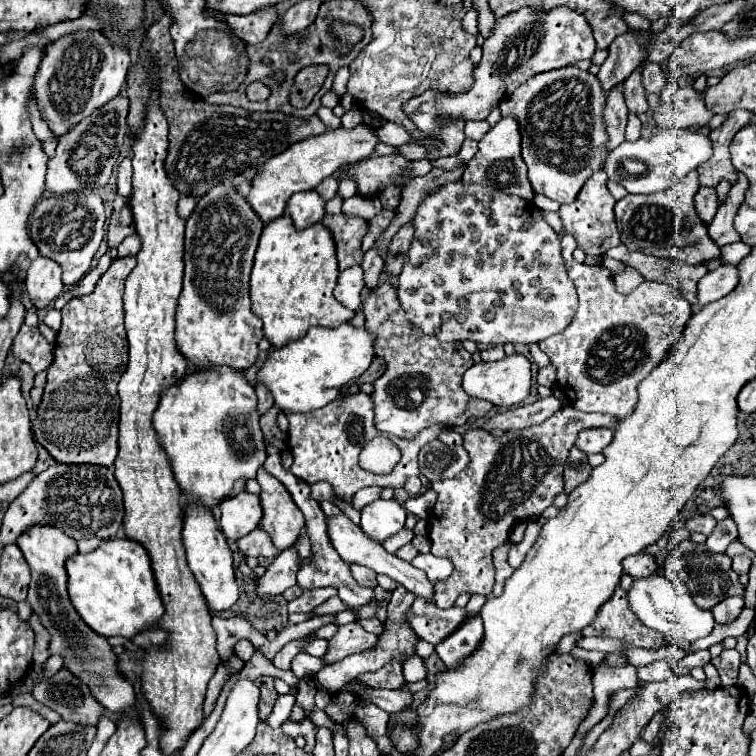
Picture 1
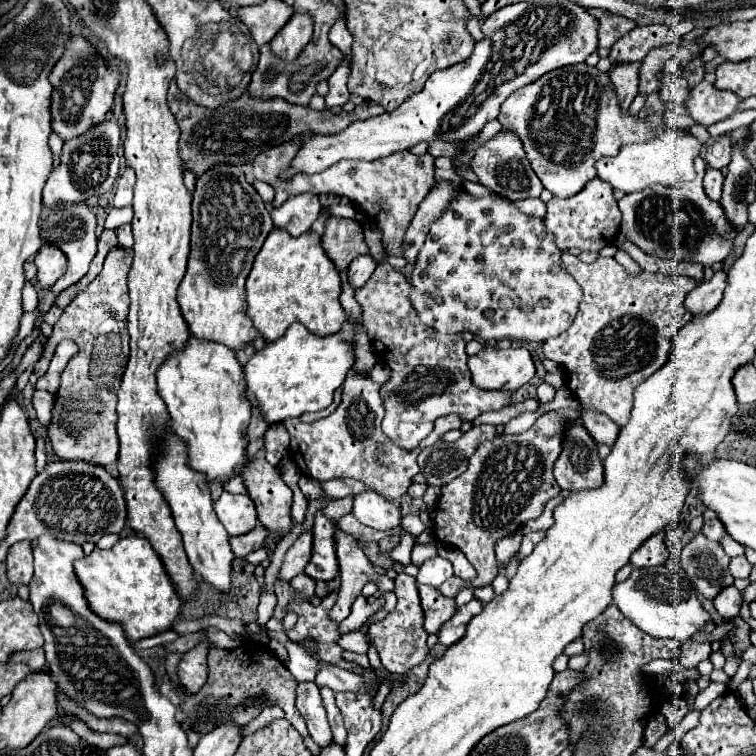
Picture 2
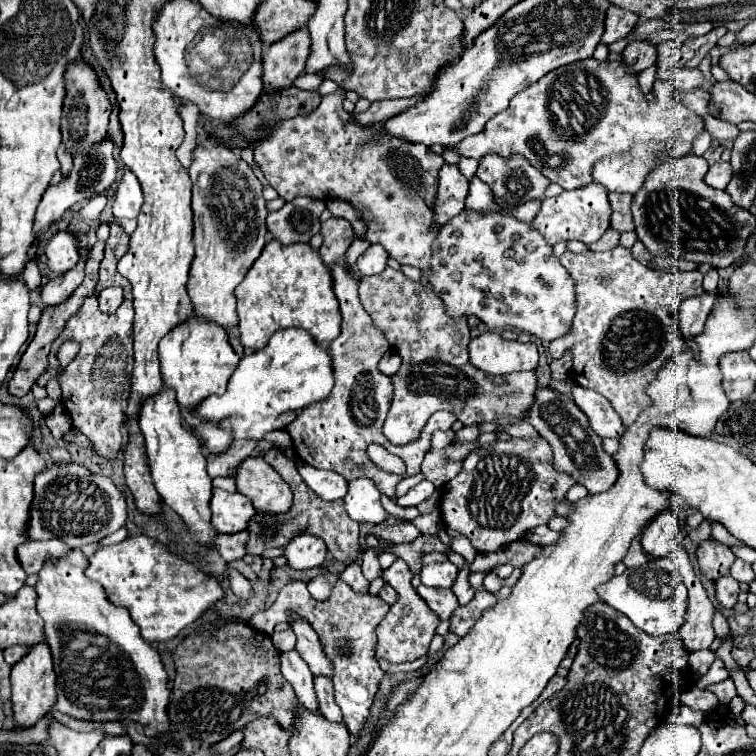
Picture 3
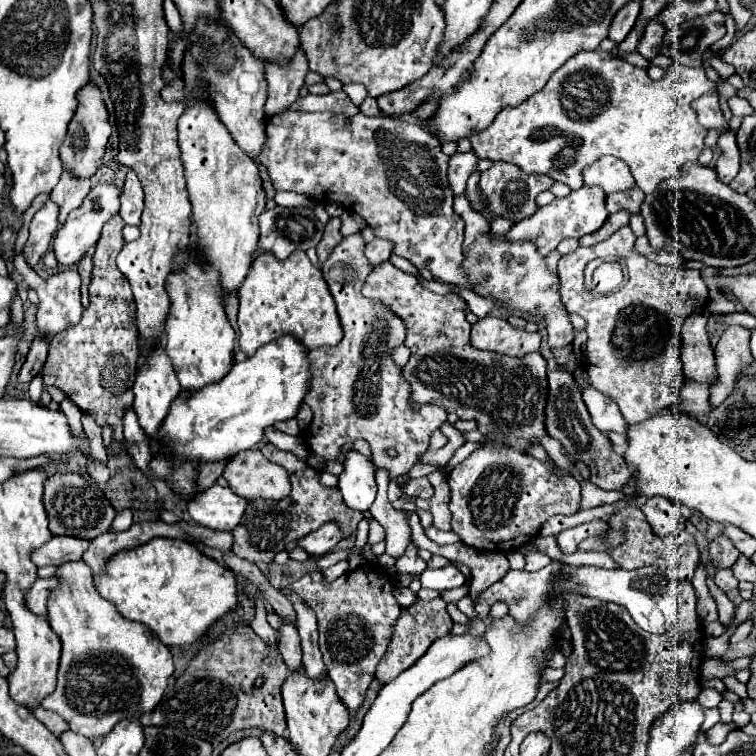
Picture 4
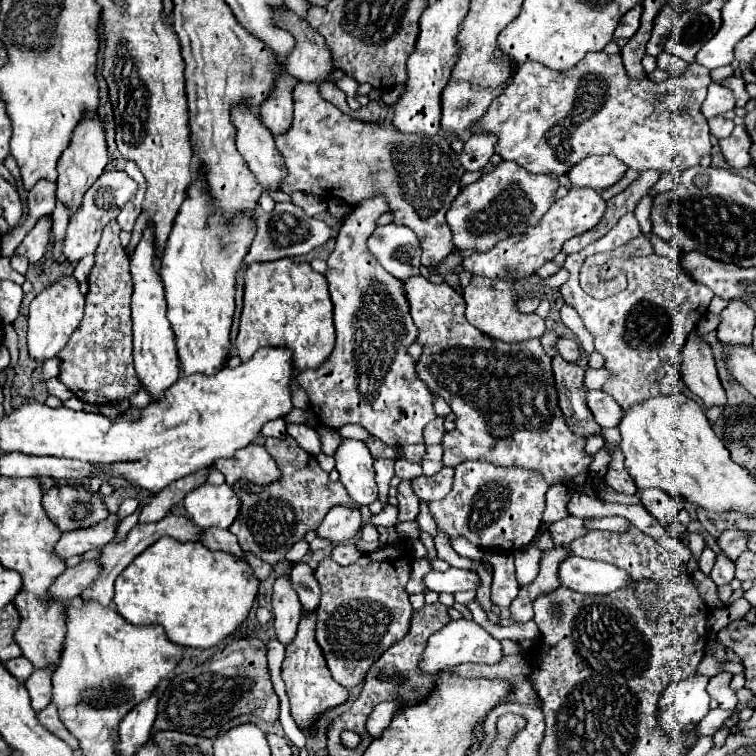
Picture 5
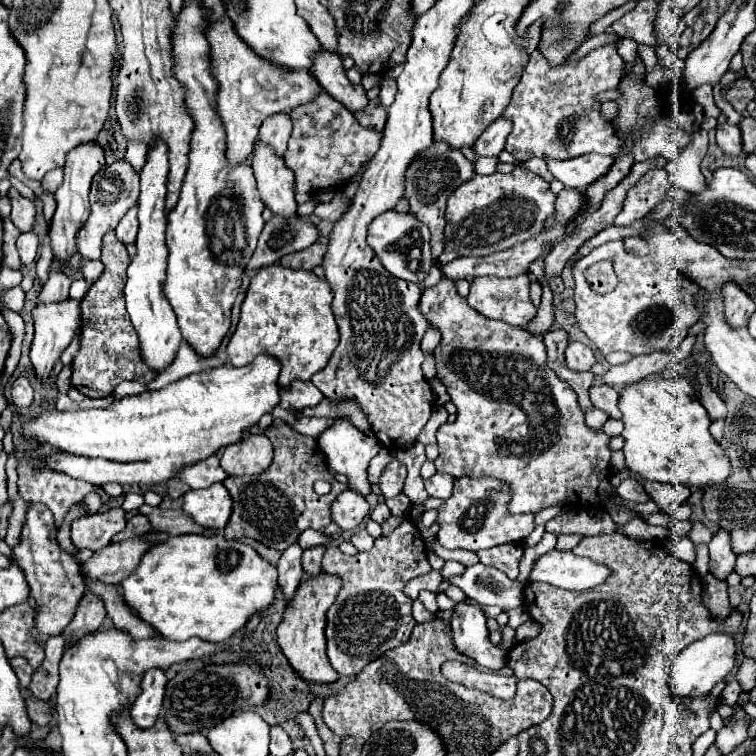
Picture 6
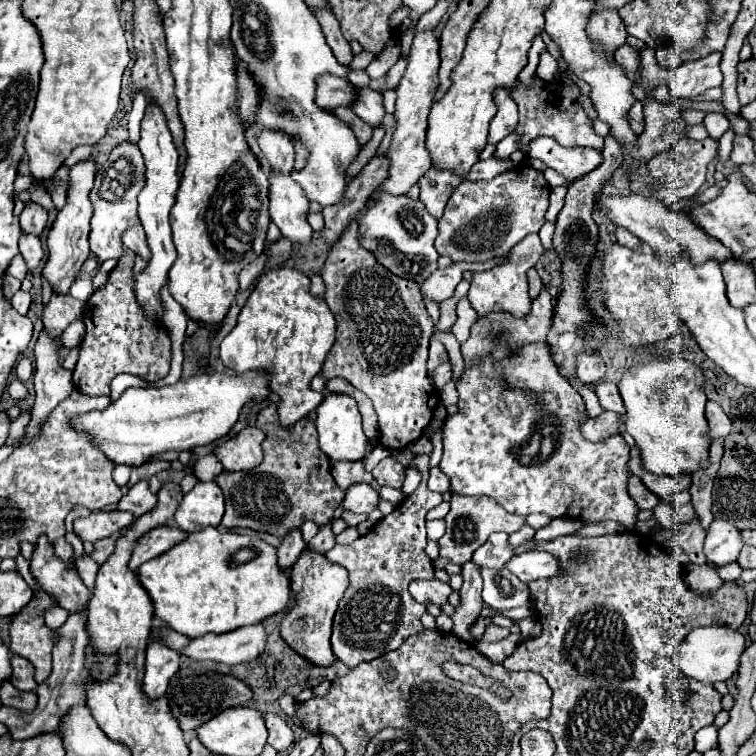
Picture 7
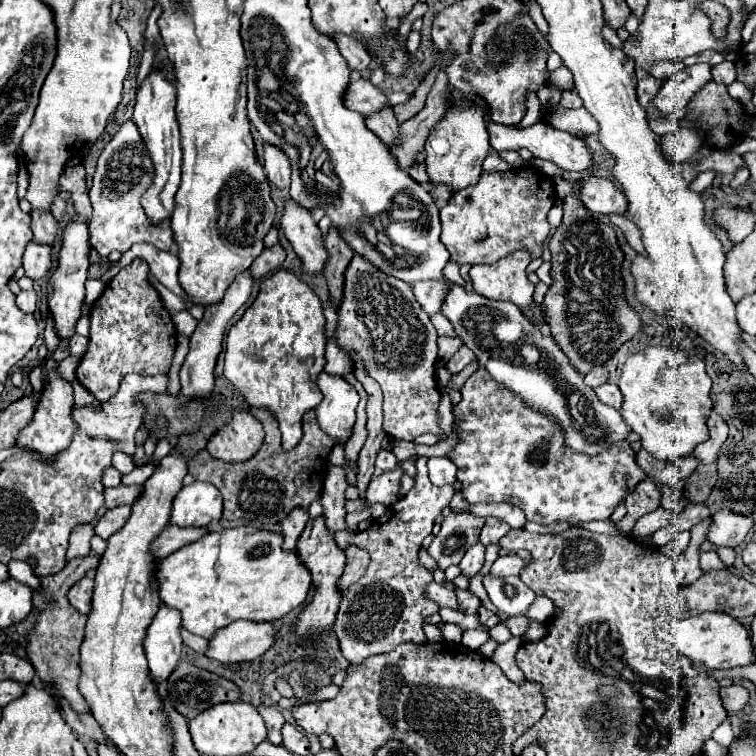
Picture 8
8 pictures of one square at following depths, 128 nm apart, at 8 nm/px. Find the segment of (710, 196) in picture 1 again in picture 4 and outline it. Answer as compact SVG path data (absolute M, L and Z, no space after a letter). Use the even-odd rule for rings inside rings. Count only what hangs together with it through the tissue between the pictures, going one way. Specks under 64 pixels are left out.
M726 132L720 136L718 146L722 148L720 158L716 160L716 176L720 182L730 184L730 180L740 170L740 150L736 150L736 138L732 132Z

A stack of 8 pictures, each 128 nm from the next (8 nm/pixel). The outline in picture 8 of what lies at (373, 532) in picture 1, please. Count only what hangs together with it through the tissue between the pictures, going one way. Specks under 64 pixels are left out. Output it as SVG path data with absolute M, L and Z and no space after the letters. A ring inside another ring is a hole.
M326 372L318 376L318 388L324 394L324 400L314 410L316 420L336 444L344 446L352 436L356 406L360 398L346 380L342 380L340 376L330 376Z

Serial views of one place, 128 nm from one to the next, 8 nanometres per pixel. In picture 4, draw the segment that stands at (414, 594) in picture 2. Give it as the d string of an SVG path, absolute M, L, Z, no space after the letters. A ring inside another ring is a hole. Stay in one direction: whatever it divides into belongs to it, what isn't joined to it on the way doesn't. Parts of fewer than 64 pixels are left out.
M386 470L376 472L376 484L378 484L378 496L370 508L370 514L376 522L382 524L382 528L386 532L386 538L384 538L386 554L390 554L392 558L400 558L412 540L408 516L404 510L396 510L386 496L386 488L388 488L388 472ZM436 598L432 602L416 600L412 606L404 608L402 614L400 614L400 618L392 626L392 638L390 638L390 644L388 644L386 654L378 662L376 678L382 684L388 684L390 676L398 676L406 668L410 668L422 654L426 654L426 650L430 648L430 644L434 640L438 640L440 636L448 634L450 626L452 626L452 620L450 620L450 616L446 612L446 602L442 598Z

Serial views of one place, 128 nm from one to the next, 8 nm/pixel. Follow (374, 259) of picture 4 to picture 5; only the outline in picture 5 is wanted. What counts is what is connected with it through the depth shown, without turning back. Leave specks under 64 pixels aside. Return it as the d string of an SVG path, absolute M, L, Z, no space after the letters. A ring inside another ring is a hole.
M386 224L378 226L368 240L368 250L396 278L406 280L420 274L420 244L410 228Z

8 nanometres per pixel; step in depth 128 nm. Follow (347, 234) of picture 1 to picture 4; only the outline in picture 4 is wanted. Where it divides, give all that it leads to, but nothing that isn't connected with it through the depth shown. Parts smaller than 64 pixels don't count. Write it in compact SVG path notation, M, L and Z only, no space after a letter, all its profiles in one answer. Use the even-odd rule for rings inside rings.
M332 218L332 220L328 222L328 228L324 230L324 236L322 236L320 244L316 246L320 264L326 262L326 258L330 256L330 252L332 252L332 250L340 244L340 240L344 238L344 236L340 234L340 226L342 226L342 220L340 220L340 218Z

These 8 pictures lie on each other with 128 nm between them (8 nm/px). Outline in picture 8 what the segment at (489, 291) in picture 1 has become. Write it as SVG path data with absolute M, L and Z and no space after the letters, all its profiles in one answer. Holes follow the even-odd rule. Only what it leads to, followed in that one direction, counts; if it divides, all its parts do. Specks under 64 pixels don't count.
M594 366L594 368L584 376L584 382L586 382L588 386L592 386L592 388L604 384L606 380L608 380L608 370L606 370L604 366Z

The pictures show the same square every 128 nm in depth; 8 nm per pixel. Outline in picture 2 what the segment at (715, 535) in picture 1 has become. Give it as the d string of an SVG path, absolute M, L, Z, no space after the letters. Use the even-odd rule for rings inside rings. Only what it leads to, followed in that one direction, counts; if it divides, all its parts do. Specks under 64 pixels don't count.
M728 534L722 536L720 546L724 548L724 552L726 552L728 556L740 556L740 554L744 554L744 546L740 546L740 544L738 544L736 540L732 540Z

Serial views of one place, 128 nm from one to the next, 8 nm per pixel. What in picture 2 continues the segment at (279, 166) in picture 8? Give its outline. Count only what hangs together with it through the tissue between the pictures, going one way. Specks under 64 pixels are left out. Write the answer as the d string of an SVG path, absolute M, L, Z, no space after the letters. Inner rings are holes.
M294 12L292 18L284 24L284 28L272 38L272 42L270 42L272 52L282 60L292 62L294 58L298 58L302 48L308 44L310 36L312 36L312 26L314 24L312 24L310 14Z

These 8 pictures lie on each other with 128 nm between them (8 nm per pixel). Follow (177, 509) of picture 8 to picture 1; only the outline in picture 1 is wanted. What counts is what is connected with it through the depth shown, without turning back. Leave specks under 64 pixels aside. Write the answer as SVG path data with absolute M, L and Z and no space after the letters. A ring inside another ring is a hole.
M248 492L224 500L220 510L222 510L222 518L220 518L222 530L232 540L238 540L244 534L252 532L254 528L258 528L262 520L260 498Z

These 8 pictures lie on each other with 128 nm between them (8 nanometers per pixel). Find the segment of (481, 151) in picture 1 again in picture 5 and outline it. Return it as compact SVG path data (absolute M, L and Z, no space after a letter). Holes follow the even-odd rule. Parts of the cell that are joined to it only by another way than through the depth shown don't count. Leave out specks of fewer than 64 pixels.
M500 162L492 172L464 188L448 210L446 220L452 228L456 248L486 252L496 242L526 232L536 220L540 220L540 216L544 216L544 212L548 212L558 186L558 180L552 176L532 176L516 162Z

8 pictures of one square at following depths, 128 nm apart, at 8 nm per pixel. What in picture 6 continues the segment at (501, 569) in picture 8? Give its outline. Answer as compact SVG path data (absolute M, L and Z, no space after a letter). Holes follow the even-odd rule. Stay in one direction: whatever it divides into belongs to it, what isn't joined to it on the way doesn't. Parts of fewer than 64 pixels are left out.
M552 550L536 560L530 580L548 582L564 590L584 592L604 584L608 576L608 568L590 558L582 558L572 552Z

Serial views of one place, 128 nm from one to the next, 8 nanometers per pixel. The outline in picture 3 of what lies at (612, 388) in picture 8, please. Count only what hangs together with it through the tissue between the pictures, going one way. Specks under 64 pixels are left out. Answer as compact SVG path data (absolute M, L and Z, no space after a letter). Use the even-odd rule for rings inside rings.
M572 386L572 398L576 406L588 416L590 428L600 438L620 438L624 434L624 424L620 424L620 416L612 412L612 406L608 404L608 400L604 400L604 396L588 388Z

